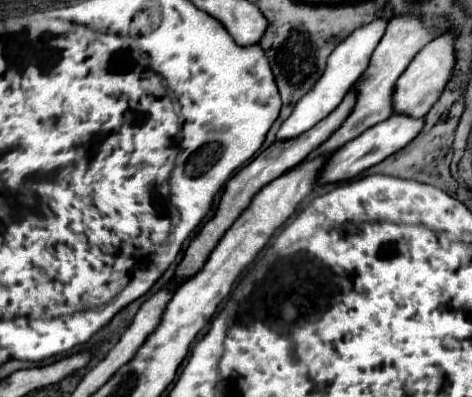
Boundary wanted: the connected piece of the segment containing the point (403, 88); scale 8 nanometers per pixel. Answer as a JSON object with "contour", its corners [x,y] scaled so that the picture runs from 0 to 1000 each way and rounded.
{"contour":[[[941,86],[907,106],[869,156],[869,166],[856,176],[856,186],[843,196],[835,217],[835,287],[856,287],[869,297],[894,297],[907,287],[907,277],[919,267],[919,257],[932,247],[945,207],[953,202],[953,176],[962,166],[962,141],[958,141],[958,86]]]}

